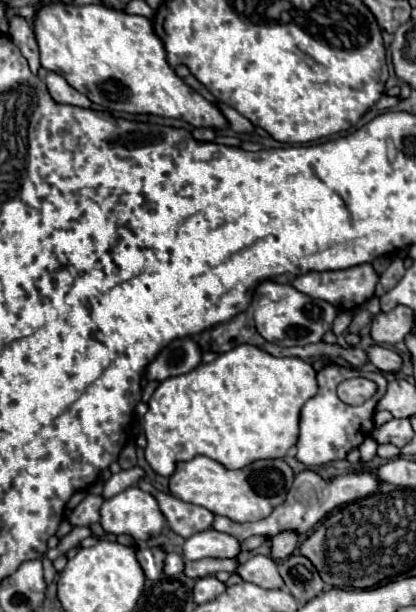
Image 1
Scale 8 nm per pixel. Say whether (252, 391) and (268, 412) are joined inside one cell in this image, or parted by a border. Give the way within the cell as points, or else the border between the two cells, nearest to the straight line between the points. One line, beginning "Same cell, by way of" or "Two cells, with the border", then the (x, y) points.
Same cell, by way of (269, 411)

